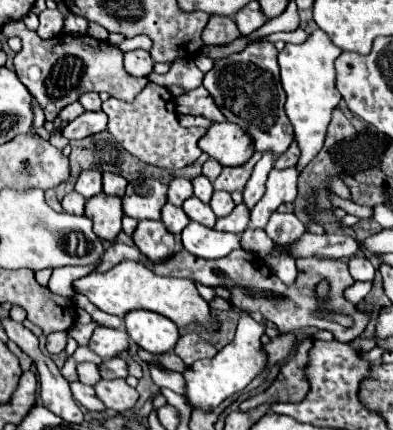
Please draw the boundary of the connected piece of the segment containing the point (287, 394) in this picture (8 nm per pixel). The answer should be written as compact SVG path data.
M302 339L302 343L296 347L296 357L290 363L282 365L276 381L264 393L258 393L242 401L240 411L250 411L264 403L270 403L270 405L272 403L300 403L308 391L308 383L306 383L306 377L302 375L302 367L306 365L306 353L310 347L312 347L312 341Z

